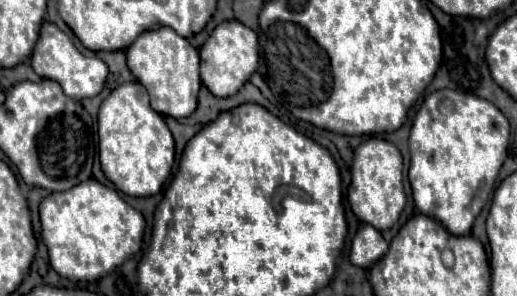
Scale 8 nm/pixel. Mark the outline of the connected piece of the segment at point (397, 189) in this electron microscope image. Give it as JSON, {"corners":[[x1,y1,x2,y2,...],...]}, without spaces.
{"corners":[[372,137,356,147,352,161,352,181,348,187,348,203,360,221,372,223,372,227,376,227,378,231,390,229,396,223,406,203,402,171,404,159,396,145]]}

